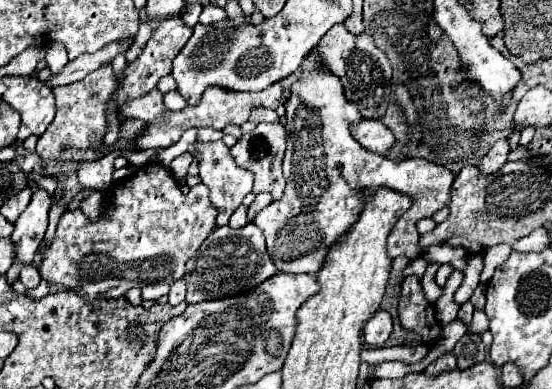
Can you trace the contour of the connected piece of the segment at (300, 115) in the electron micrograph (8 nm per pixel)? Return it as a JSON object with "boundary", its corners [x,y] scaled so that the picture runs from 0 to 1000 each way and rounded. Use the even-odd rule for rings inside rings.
{"boundary":[[[569,134],[547,154],[543,180],[543,201],[529,216],[525,257],[518,257],[522,380],[511,422],[518,488],[504,519],[467,545],[460,566],[478,596],[482,638],[500,689],[533,704],[569,704],[583,684],[591,643],[645,571],[659,524],[656,488],[688,478],[732,494],[750,519],[703,607],[707,663],[728,653],[743,668],[757,663],[764,643],[757,632],[761,602],[754,596],[754,571],[812,530],[822,447],[812,432],[779,422],[779,411],[736,406],[717,416],[656,380],[630,334],[638,314],[652,308],[652,288],[627,257],[612,201],[598,180],[587,180]]]}

